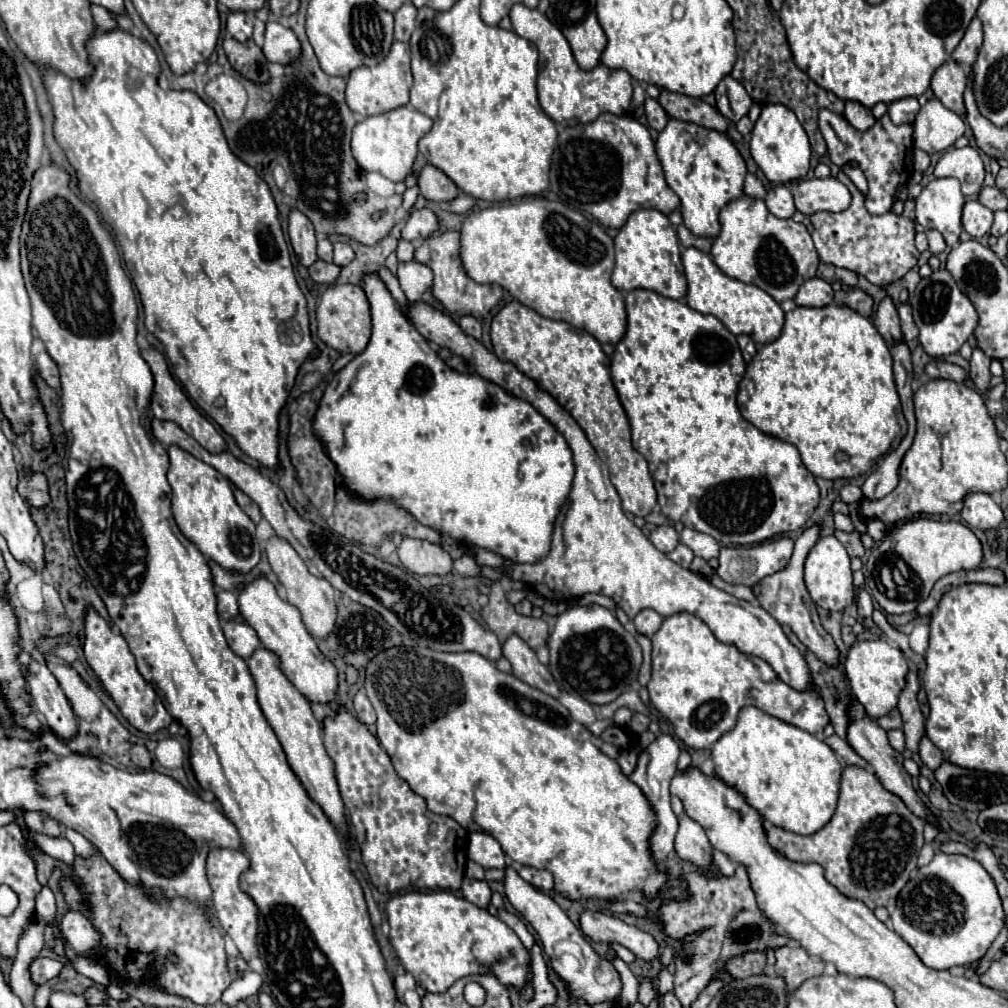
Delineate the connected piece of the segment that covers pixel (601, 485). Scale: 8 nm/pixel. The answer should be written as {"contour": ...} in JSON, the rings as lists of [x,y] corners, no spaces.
{"contour":[[[411,303],[409,317],[415,329],[429,341],[447,347],[455,355],[463,357],[479,377],[499,385],[513,397],[531,403],[567,441],[573,451],[575,477],[569,491],[569,507],[561,521],[559,539],[551,541],[547,557],[535,563],[513,563],[503,559],[503,573],[513,581],[527,583],[533,591],[549,601],[565,601],[567,597],[581,597],[587,593],[601,593],[611,597],[629,619],[633,619],[643,609],[655,609],[661,617],[675,613],[691,613],[699,617],[713,635],[727,645],[735,645],[743,655],[761,657],[767,661],[777,677],[793,687],[795,691],[815,689],[811,669],[801,655],[801,651],[787,639],[781,625],[755,601],[741,601],[717,587],[697,573],[679,567],[665,553],[655,549],[655,545],[643,535],[643,531],[623,513],[621,499],[609,479],[607,465],[597,457],[595,449],[587,441],[583,429],[575,419],[545,391],[541,391],[529,377],[519,373],[511,363],[499,361],[491,351],[487,351],[481,341],[465,335],[461,327],[445,313],[425,305]]]}

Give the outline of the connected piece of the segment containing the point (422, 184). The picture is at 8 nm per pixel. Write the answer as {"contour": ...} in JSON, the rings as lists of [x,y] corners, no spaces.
{"contour":[[[429,163],[423,165],[423,169],[419,171],[417,185],[419,185],[421,195],[435,203],[449,203],[459,193],[455,183],[443,171],[439,171],[437,167],[433,167]]]}

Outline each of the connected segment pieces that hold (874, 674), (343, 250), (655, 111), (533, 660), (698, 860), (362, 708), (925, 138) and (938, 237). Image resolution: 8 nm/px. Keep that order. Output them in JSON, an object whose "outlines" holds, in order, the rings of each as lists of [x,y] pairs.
{"outlines":[[[[867,639],[867,641],[859,641],[847,651],[843,669],[853,697],[863,705],[865,713],[871,719],[879,719],[897,705],[897,697],[905,687],[905,675],[909,671],[909,665],[901,649],[893,647],[885,639]]],[[[335,243],[335,257],[333,257],[333,263],[337,263],[339,267],[345,267],[347,263],[351,263],[355,257],[353,249],[347,245],[347,243]]],[[[651,97],[645,99],[645,115],[647,115],[649,127],[655,129],[655,131],[661,131],[667,125],[667,121],[669,121],[665,109],[655,99],[651,99]]],[[[511,635],[511,639],[507,639],[507,643],[503,643],[503,657],[511,663],[513,675],[517,679],[521,679],[523,683],[527,683],[551,697],[561,695],[559,687],[551,679],[549,669],[543,663],[539,663],[535,651],[531,651],[531,647],[527,647],[527,643],[523,643],[523,639],[519,639],[517,635]]],[[[683,815],[679,819],[679,831],[675,835],[675,851],[681,859],[691,861],[697,867],[715,871],[711,867],[711,843],[697,821]]],[[[359,691],[359,693],[355,695],[355,701],[353,701],[353,703],[355,703],[357,719],[359,719],[361,723],[365,723],[367,727],[373,727],[375,721],[377,721],[377,715],[375,715],[375,711],[373,711],[373,707],[371,707],[365,691]]],[[[929,99],[913,123],[913,143],[917,149],[933,155],[949,149],[965,133],[963,119],[943,107],[939,99]]],[[[929,229],[929,231],[927,231],[927,239],[929,239],[929,251],[931,251],[933,255],[939,255],[939,253],[945,249],[945,239],[943,239],[943,235],[941,235],[939,231]]]]}

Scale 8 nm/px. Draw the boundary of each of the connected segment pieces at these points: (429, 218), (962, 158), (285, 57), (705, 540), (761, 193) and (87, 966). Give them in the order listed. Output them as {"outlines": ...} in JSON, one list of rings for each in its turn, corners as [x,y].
{"outlines":[[[[415,209],[409,215],[409,219],[407,219],[407,223],[405,223],[403,231],[401,231],[401,237],[405,241],[419,241],[419,239],[429,237],[437,229],[437,225],[439,223],[437,223],[437,217],[435,217],[433,211],[429,211],[429,209]]],[[[975,147],[945,151],[935,165],[935,177],[955,177],[961,181],[963,195],[977,195],[983,187],[983,161]]],[[[267,21],[263,53],[273,63],[291,63],[301,51],[299,39],[289,27],[283,27],[277,21]]],[[[683,529],[681,543],[687,545],[697,557],[703,557],[703,559],[717,557],[719,549],[721,549],[719,543],[711,535],[705,535],[705,533],[699,533],[699,531],[693,531],[693,529]]],[[[749,173],[749,175],[745,177],[743,191],[745,191],[745,195],[749,195],[749,197],[759,197],[759,199],[765,197],[765,187],[763,187],[763,183],[761,183],[753,173]]],[[[79,957],[79,959],[73,963],[73,967],[75,967],[81,975],[85,975],[85,977],[93,979],[95,983],[99,983],[99,985],[103,985],[103,987],[107,987],[107,985],[109,985],[107,971],[105,971],[99,963],[91,961],[89,957]]]]}

